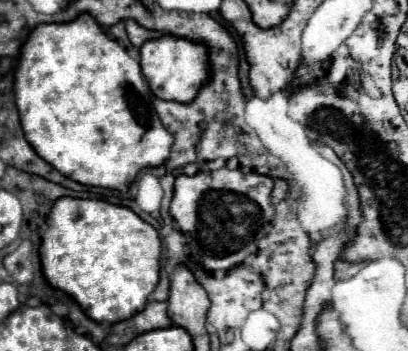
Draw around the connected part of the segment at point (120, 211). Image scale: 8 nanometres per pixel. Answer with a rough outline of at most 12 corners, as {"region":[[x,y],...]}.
{"region":[[62,197],[46,281],[92,321],[146,307],[160,235],[132,209]]}

